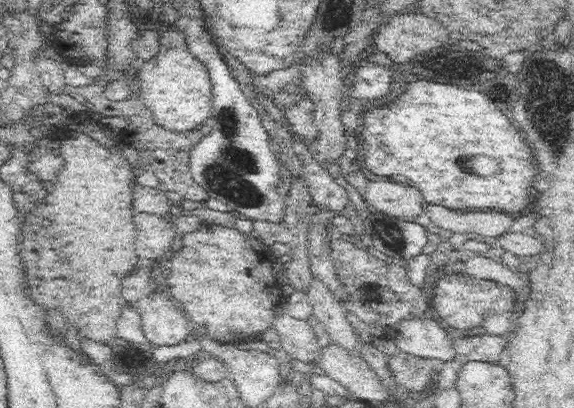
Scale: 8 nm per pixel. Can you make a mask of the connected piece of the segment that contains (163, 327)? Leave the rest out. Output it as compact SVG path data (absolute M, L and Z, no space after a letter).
M151 288L138 302L143 332L157 346L178 345L187 339L187 321L178 303Z

